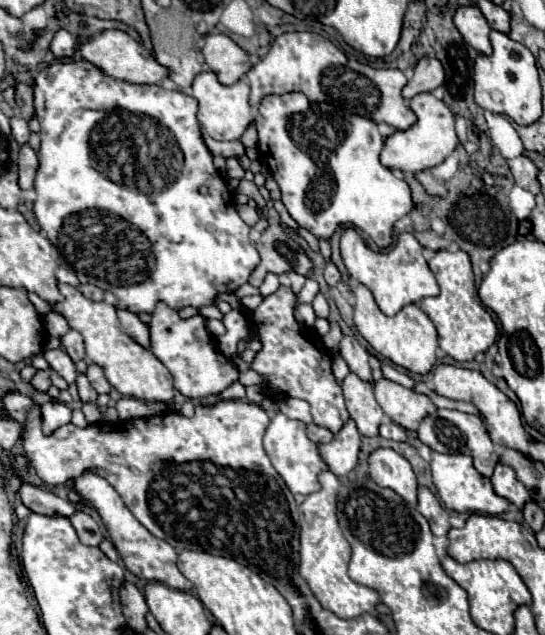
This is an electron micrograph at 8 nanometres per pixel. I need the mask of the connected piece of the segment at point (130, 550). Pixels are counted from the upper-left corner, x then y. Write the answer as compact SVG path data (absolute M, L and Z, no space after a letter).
M86 470L86 472L82 472L74 480L74 490L96 508L96 512L100 516L100 522L102 522L106 534L108 534L108 540L114 544L114 548L118 550L120 558L124 560L126 568L132 574L136 574L142 580L158 580L158 582L166 584L168 588L176 588L176 590L184 590L184 592L190 592L192 590L192 582L188 578L184 578L182 572L176 566L176 558L178 558L176 550L170 544L166 544L164 540L158 540L156 536L152 536L134 518L134 514L122 502L120 494L102 476Z

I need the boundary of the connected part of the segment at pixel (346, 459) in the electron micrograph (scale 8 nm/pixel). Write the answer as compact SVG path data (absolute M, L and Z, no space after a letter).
M348 420L346 428L338 432L332 442L320 446L320 456L328 464L328 470L336 476L346 476L358 462L360 452L360 432L354 420Z

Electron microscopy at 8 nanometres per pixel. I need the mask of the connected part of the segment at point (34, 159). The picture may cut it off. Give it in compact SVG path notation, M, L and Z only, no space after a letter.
M24 144L20 148L20 188L22 190L30 190L34 186L36 170L38 170L38 156L28 144Z

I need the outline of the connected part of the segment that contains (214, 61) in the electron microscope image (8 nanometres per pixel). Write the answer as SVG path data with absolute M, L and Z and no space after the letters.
M208 34L200 52L206 66L224 86L238 82L252 68L248 54L224 34Z

